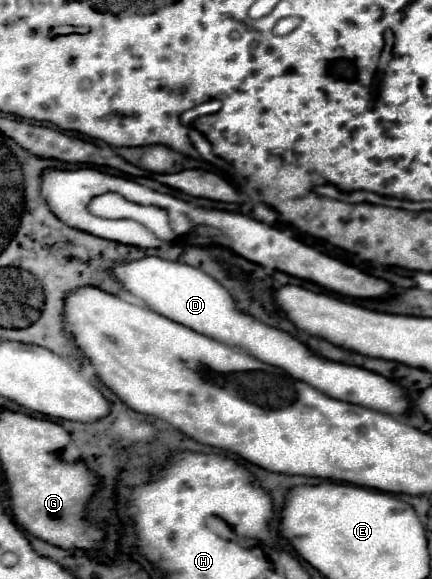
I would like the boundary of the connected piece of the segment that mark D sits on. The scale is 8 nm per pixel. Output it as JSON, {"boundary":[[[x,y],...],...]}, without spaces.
{"boundary":[[[146,256],[130,264],[114,266],[114,276],[124,286],[124,290],[142,298],[150,310],[198,334],[224,342],[228,346],[242,346],[254,358],[266,364],[274,364],[276,368],[282,368],[286,374],[318,388],[320,392],[326,392],[328,396],[334,396],[338,400],[346,400],[352,404],[360,404],[366,408],[374,408],[386,414],[396,414],[396,416],[402,416],[410,406],[404,390],[396,382],[358,366],[346,366],[346,364],[322,360],[316,354],[312,354],[308,346],[300,342],[298,338],[278,328],[266,326],[248,314],[238,312],[232,294],[200,268],[194,268],[182,262],[170,262],[156,256]]]}

